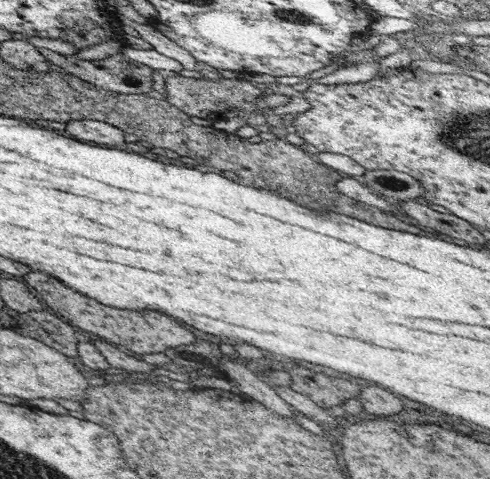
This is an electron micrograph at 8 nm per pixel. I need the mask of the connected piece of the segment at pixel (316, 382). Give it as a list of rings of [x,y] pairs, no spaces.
[[[302,366],[293,367],[287,372],[291,376],[290,388],[293,391],[306,396],[324,396],[322,400],[316,398],[314,402],[326,410],[361,396],[362,388],[359,384],[353,384],[342,378],[318,374]]]

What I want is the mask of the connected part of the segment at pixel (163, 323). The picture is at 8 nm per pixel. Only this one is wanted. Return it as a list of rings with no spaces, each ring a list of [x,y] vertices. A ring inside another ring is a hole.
[[[29,272],[24,276],[28,286],[59,316],[72,326],[77,326],[83,331],[90,332],[100,340],[105,340],[120,347],[126,347],[138,355],[151,353],[166,353],[174,347],[194,343],[194,334],[180,326],[176,320],[172,320],[166,314],[154,312],[154,310],[122,310],[122,308],[110,308],[96,300],[90,300],[88,296],[82,296],[80,292],[74,292],[66,284],[62,284],[58,278],[46,274],[46,272]]]

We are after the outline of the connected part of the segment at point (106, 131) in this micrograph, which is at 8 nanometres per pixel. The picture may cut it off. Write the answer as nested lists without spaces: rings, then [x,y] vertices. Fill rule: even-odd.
[[[73,120],[66,123],[66,131],[72,138],[94,144],[122,144],[125,132],[98,120]]]

